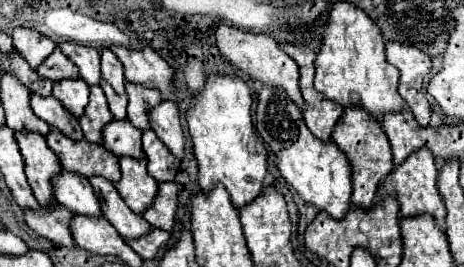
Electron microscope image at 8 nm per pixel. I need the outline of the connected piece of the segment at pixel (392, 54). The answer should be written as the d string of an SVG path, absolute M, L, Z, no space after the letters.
M388 41L386 59L400 71L400 95L408 103L416 121L426 127L430 123L430 105L424 93L424 77L432 67L430 57L412 45Z

